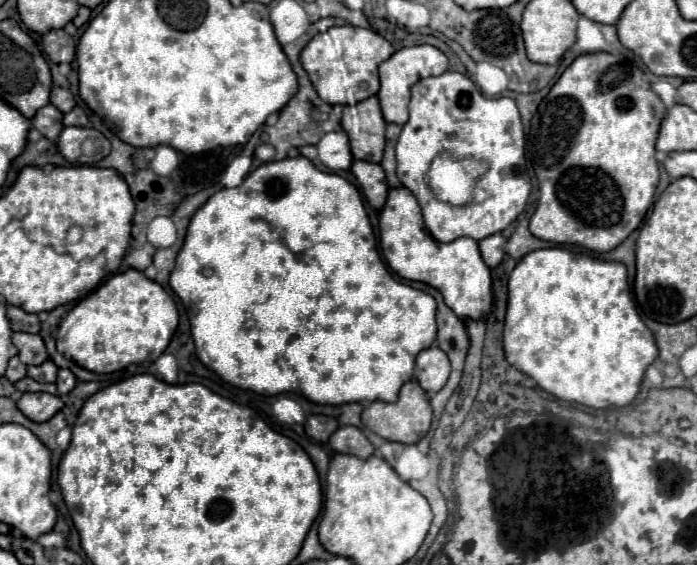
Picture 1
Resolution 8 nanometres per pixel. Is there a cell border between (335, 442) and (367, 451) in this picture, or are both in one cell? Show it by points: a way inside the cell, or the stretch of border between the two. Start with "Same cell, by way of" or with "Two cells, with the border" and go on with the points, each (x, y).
Same cell, by way of (351, 450)

